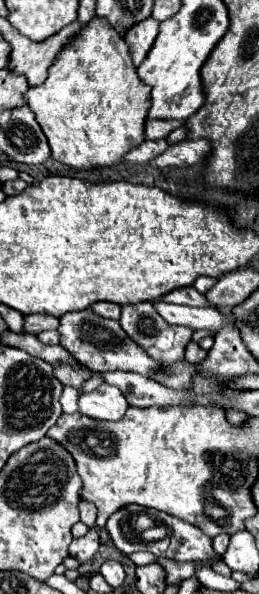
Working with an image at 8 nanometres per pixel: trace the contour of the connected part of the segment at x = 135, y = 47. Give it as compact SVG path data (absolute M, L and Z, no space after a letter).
M150 16L150 18L142 20L140 24L134 24L128 30L126 40L130 44L130 54L132 54L132 60L134 60L136 66L140 66L142 60L146 58L152 42L154 42L154 38L158 36L158 26L160 26L160 22Z

